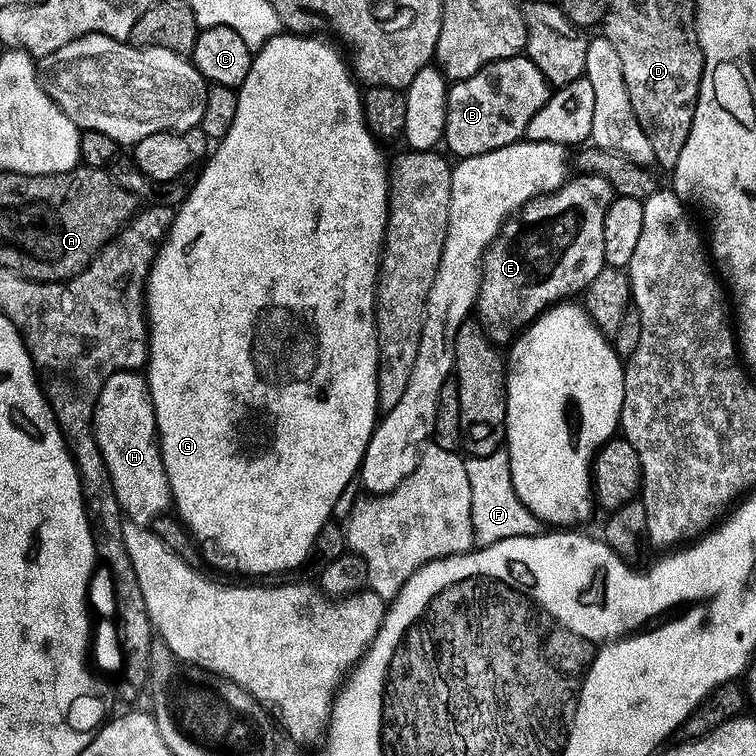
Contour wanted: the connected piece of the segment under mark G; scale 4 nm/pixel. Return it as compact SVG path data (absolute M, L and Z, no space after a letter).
M281 34L281 35L278 35L278 36L276 36L276 37L275 37L275 38L273 38L273 39L272 39L272 40L269 40L269 41L268 41L268 43L267 43L267 44L265 44L265 45L264 45L264 47L263 47L263 48L261 48L261 49L259 49L259 51L257 51L257 52L256 52L256 53L255 53L255 56L254 56L254 59L253 59L253 61L252 61L252 69L251 69L251 70L250 70L250 78L246 78L246 82L245 82L245 83L244 83L244 85L243 85L243 86L242 86L242 87L241 87L241 88L240 88L240 89L239 89L239 90L238 90L238 95L239 95L239 98L240 98L240 101L239 101L239 102L238 102L238 118L234 118L234 126L230 126L230 134L226 134L226 138L225 138L225 139L224 139L224 140L222 140L222 141L219 141L219 144L218 144L218 147L217 147L217 148L220 148L220 149L218 149L218 150L217 150L217 152L216 152L216 149L215 149L215 151L213 151L213 152L212 152L212 153L211 153L211 156L210 156L210 159L209 159L209 160L208 160L208 161L207 161L207 163L205 163L205 164L204 164L204 165L203 165L203 168L204 168L204 167L205 167L205 168L204 168L204 173L202 173L202 174L201 174L201 176L200 176L200 181L198 181L198 182L197 182L197 180L196 180L196 181L195 181L195 183L193 183L193 184L192 184L192 185L191 185L191 192L190 192L190 194L189 194L189 196L188 196L188 200L187 200L187 201L185 201L185 203L184 203L184 204L182 204L182 205L180 205L180 206L179 206L179 208L178 208L178 211L177 211L177 212L176 212L176 220L175 220L175 221L174 221L174 223L173 223L173 224L172 224L172 229L171 229L171 230L170 230L170 231L168 231L168 238L167 238L167 240L165 240L165 242L164 242L164 244L163 244L163 246L161 246L161 247L160 247L160 253L158 253L158 254L157 254L157 255L156 255L156 261L155 261L155 262L154 262L154 266L153 266L153 267L152 267L152 272L151 272L151 273L150 273L150 274L149 274L149 275L148 275L148 283L147 283L147 285L146 285L146 311L147 311L147 314L148 314L148 362L147 362L147 365L146 365L146 379L147 379L147 381L148 381L148 393L150 393L150 395L152 395L152 401L153 401L153 402L154 402L154 414L155 414L155 415L156 415L156 435L157 435L157 436L159 436L159 437L160 437L160 453L161 453L161 454L162 454L162 462L163 462L163 463L164 463L164 469L165 469L165 470L166 470L166 474L167 474L167 475L168 475L168 485L169 485L169 486L170 486L170 490L171 490L171 491L172 491L172 502L173 502L173 505L174 505L174 512L175 512L175 515L176 515L176 516L177 516L177 517L179 517L179 519L180 519L180 520L181 520L181 521L182 521L182 523L183 523L183 525L184 525L184 527L185 527L185 528L187 528L187 529L188 529L188 531L189 531L189 532L191 532L191 533L192 533L192 535L193 535L193 537L195 537L195 539L196 539L196 540L197 540L197 541L200 541L200 542L203 542L203 540L209 540L209 542L210 542L210 543L212 543L212 544L217 544L217 546L218 546L218 547L220 547L220 548L221 548L221 550L222 550L222 551L224 551L224 552L225 552L225 554L226 554L226 555L228 555L228 556L229 556L229 558L230 558L230 559L232 559L232 560L233 560L233 562L234 562L234 563L236 563L236 564L237 564L237 566L238 566L238 567L240 567L240 568L241 568L241 570L242 570L242 571L244 571L244 572L249 572L249 574L250 574L250 575L252 575L252 576L272 576L272 575L274 575L274 574L275 574L275 572L288 572L288 571L290 571L290 570L291 570L291 568L296 568L296 567L298 567L298 566L299 566L299 564L300 564L300 563L302 563L302 562L303 562L303 560L304 560L304 559L306 559L306 558L307 558L307 556L308 556L308 555L310 555L310 554L311 554L311 552L312 552L312 547L314 547L314 546L315 546L315 544L316 544L316 539L318 539L318 538L319 538L319 536L320 536L320 535L322 535L322 534L323 534L323 532L324 532L324 527L326 527L326 526L327 526L327 524L328 524L328 519L330 519L330 518L331 518L331 516L332 516L332 515L334 515L334 514L335 514L335 512L336 512L336 507L338 507L338 506L339 506L339 504L340 504L340 499L342 499L342 498L343 498L343 496L344 496L344 491L346 491L346 490L347 490L347 488L348 488L348 487L350 487L350 486L351 486L351 484L352 484L352 479L353 479L353 480L354 480L354 481L355 481L355 480L356 480L356 479L357 479L357 477L359 477L359 475L360 475L360 467L361 467L361 466L363 466L363 464L364 464L364 455L365 455L365 454L366 454L366 450L367 450L367 449L368 449L368 447L369 447L369 446L370 446L370 442L371 442L371 441L372 441L372 435L374 435L374 434L375 434L375 433L376 433L376 425L377 425L377 423L378 423L378 415L379 415L379 414L380 414L380 413L381 413L381 411L380 411L380 404L379 404L379 335L378 335L378 333L376 333L376 310L377 310L377 307L376 307L376 286L377 286L377 284L379 284L379 283L380 283L380 262L381 262L381 259L382 259L382 257L383 257L383 255L384 255L384 235L386 235L386 233L387 233L387 232L388 232L388 193L389 193L389 191L390 191L390 168L389 168L389 165L388 165L388 164L387 164L387 163L386 163L386 160L385 160L385 164L384 164L384 156L383 156L383 154L382 154L382 153L380 153L380 148L379 148L379 146L380 146L380 147L381 147L381 145L380 145L380 144L379 144L379 143L378 143L378 140L377 140L377 138L376 138L376 136L374 136L374 135L373 135L373 133L372 133L372 131L371 131L371 129L369 129L369 128L368 128L368 124L367 124L367 119L366 119L366 118L365 118L365 116L364 116L364 102L363 102L363 99L362 99L362 88L361 88L361 85L360 85L360 84L359 84L359 83L358 83L358 81L357 81L357 79L356 79L356 77L355 77L355 76L354 76L354 75L353 75L353 69L352 69L352 68L351 68L351 67L350 67L350 64L349 64L349 61L348 61L348 60L347 60L347 59L346 59L346 56L345 56L345 53L344 53L344 52L343 52L343 51L341 51L341 52L342 52L342 53L340 53L340 52L339 52L339 50L338 50L338 49L336 49L336 48L335 48L335 46L334 46L334 45L332 45L332 44L327 44L327 42L326 42L326 41L324 41L324 40L316 40L316 39L317 39L317 37L316 37L316 36L315 36L315 35L293 35L293 34Z

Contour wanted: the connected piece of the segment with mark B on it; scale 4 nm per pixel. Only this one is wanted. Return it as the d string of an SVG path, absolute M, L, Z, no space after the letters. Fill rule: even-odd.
M527 56L506 58L478 70L474 78L455 81L448 89L448 117L443 143L460 160L478 158L521 143L530 122L551 99L552 87Z

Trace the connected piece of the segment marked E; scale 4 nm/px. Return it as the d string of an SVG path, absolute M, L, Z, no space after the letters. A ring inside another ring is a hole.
M583 174L577 177L577 180L576 177L569 179L557 192L538 196L525 208L521 208L505 224L500 236L489 246L484 256L484 270L480 274L478 319L497 346L511 345L528 325L544 315L549 308L587 292L594 278L598 278L598 274L602 274L606 267L606 214L612 201L617 199L616 191L602 177Z

